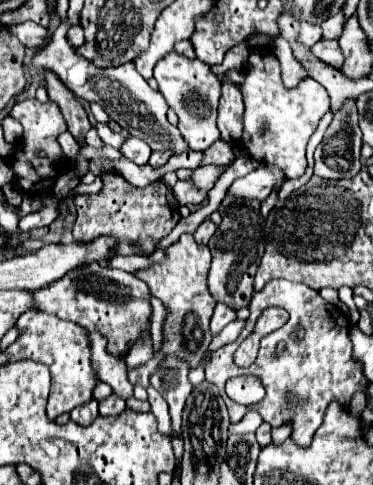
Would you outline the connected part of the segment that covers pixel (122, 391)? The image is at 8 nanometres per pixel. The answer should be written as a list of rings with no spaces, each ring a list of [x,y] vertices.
[[[90,333],[90,337],[92,337],[90,339],[92,361],[94,361],[100,381],[108,383],[113,392],[124,400],[132,397],[134,386],[128,381],[124,359],[118,359],[106,353],[106,339],[100,337],[100,333]]]

